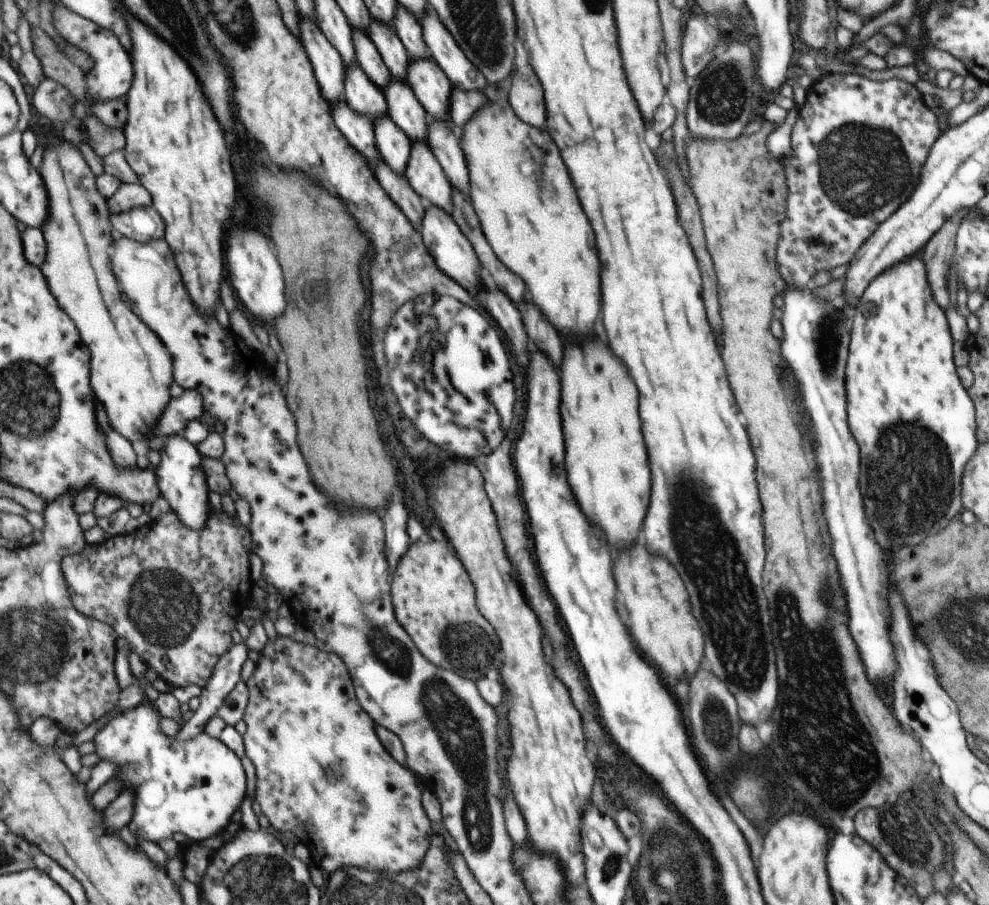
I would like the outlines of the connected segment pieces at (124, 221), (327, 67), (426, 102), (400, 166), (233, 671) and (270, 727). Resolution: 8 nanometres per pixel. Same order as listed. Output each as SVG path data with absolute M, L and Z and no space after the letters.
M136 208L113 216L113 226L119 235L148 243L165 238L165 224L161 226L161 214L155 208Z
M301 16L300 39L314 64L323 96L334 106L344 98L346 64L317 21Z
M430 56L424 59L409 58L404 80L429 117L446 120L453 85Z
M387 114L373 122L377 150L383 162L397 174L404 174L410 153L408 136L389 118Z
M242 641L222 657L215 668L214 676L200 694L200 704L193 716L182 725L176 738L189 740L206 730L209 720L218 714L225 698L237 687L241 680L241 668L249 658L249 646Z
M277 635L275 640L269 640L259 653L260 657L256 663L256 669L246 682L250 689L250 700L245 712L244 722L248 726L244 734L244 746L246 755L256 768L257 795L256 799L262 809L262 813L269 820L270 825L283 832L299 834L299 842L303 840L307 848L313 850L313 858L319 862L319 866L327 872L335 872L345 866L355 866L363 871L379 872L409 872L413 868L419 868L426 852L430 848L431 826L429 820L423 814L423 808L419 804L421 790L417 788L413 776L405 770L405 766L398 764L389 751L385 749L382 742L378 740L374 722L359 708L357 697L354 694L353 679L350 677L346 662L335 652L326 652L316 646L301 643L292 636Z

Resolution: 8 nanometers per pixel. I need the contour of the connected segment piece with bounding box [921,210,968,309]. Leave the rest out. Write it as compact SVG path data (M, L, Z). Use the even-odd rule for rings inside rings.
M959 210L949 220L945 220L943 226L929 238L921 253L922 260L925 262L930 291L938 307L942 309L949 306L946 277L949 264L954 258L954 251L957 249L955 234L967 211Z

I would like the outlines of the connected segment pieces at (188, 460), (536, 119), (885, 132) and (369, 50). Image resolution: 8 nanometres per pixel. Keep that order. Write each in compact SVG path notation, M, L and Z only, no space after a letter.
M170 435L161 450L161 460L154 467L163 497L169 502L172 512L177 513L182 522L193 529L203 530L211 513L209 486L203 470L203 456L196 444L191 444L182 435Z
M521 66L515 70L506 92L506 99L523 122L545 128L545 106L543 106L543 92L537 76L533 74L531 66Z
M829 72L821 76L819 80L810 82L810 88L805 92L805 100L801 108L792 113L793 127L790 133L790 154L784 162L786 167L786 185L789 187L789 195L786 199L786 216L781 224L781 238L779 240L779 274L786 284L791 284L795 289L807 289L810 285L813 274L821 270L829 271L840 264L848 264L858 249L865 243L865 238L870 239L873 230L877 228L879 222L887 220L915 190L919 182L919 170L921 164L925 162L930 153L930 149L938 141L941 132L937 126L937 118L925 104L921 102L919 92L915 86L891 79L886 81L875 81L854 73L835 73Z
M352 28L351 31L355 64L359 65L364 70L367 78L382 90L390 79L390 74L375 45L366 35L365 30Z

